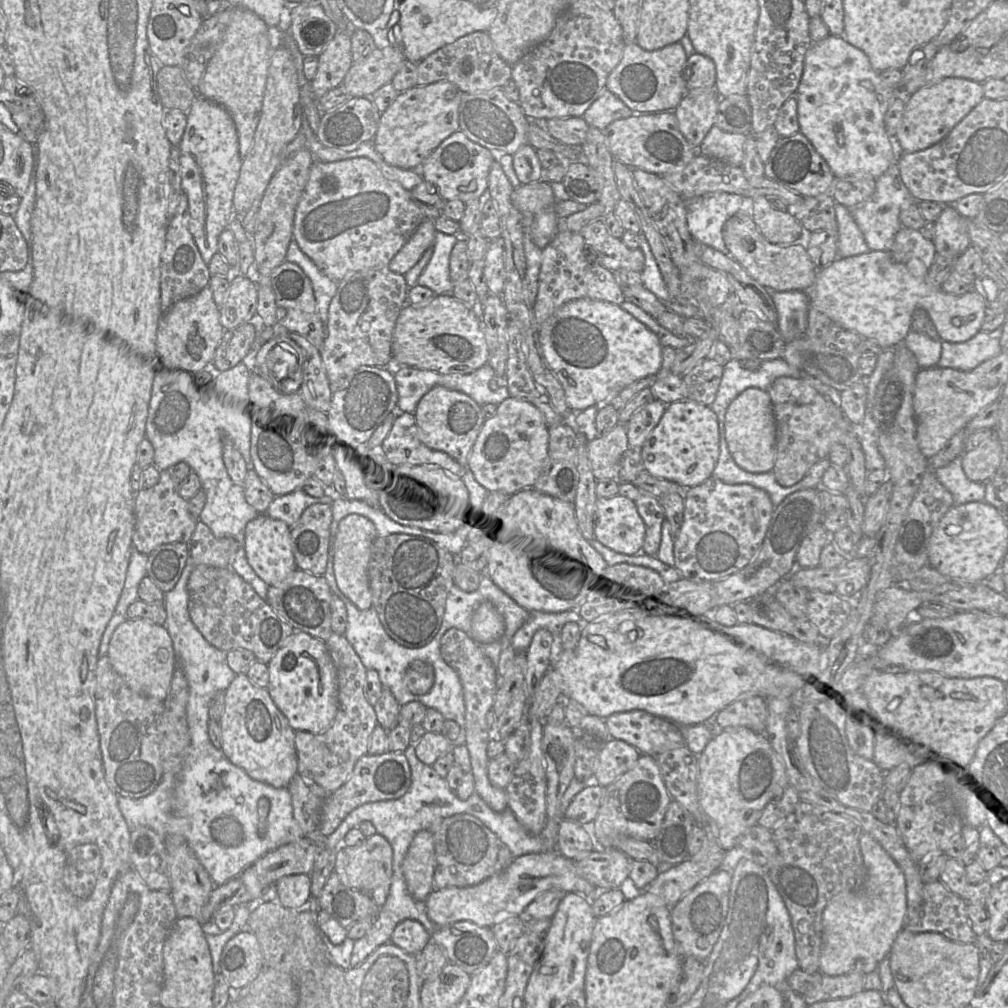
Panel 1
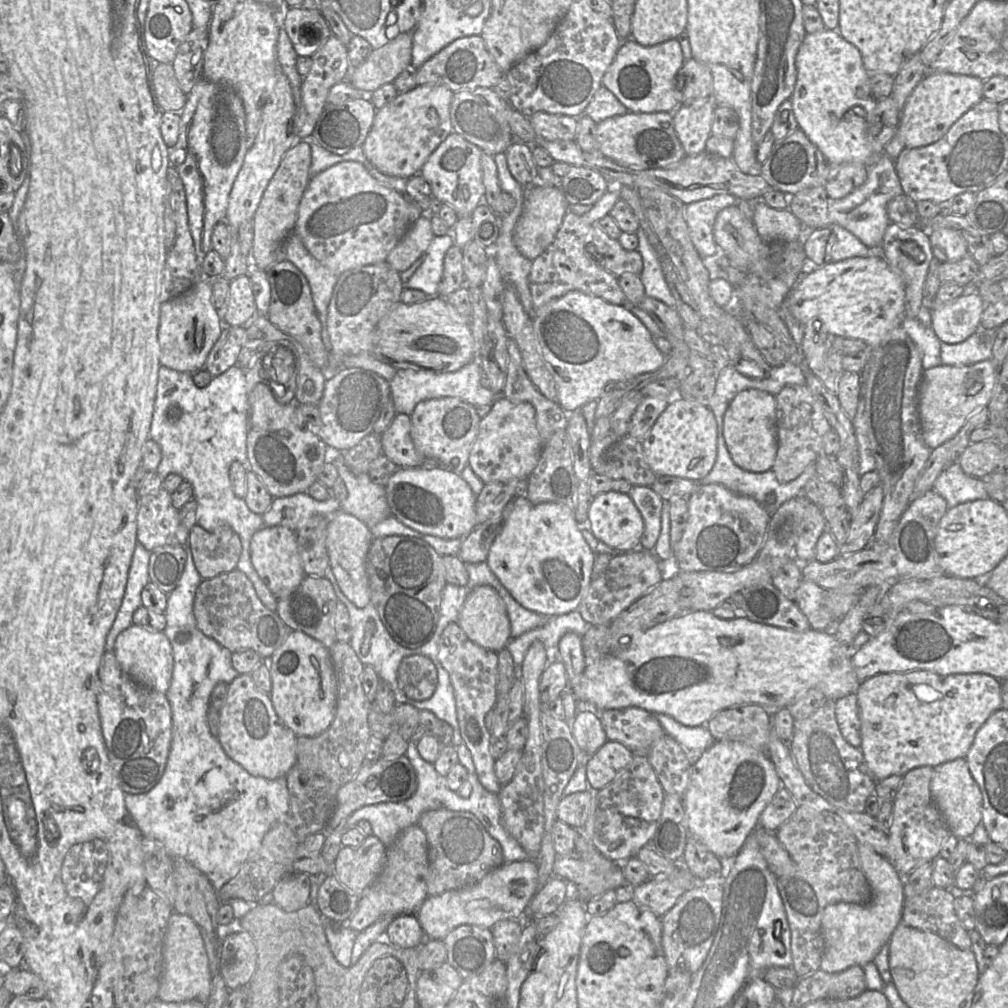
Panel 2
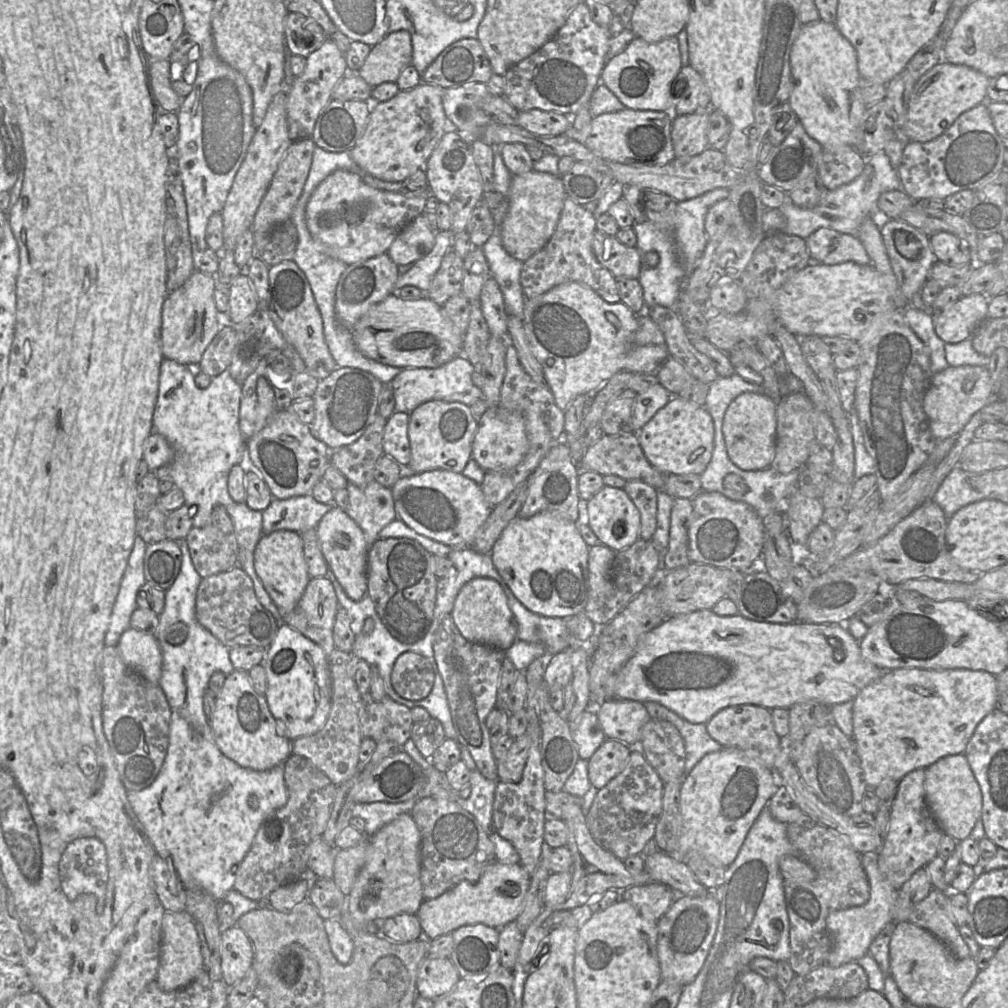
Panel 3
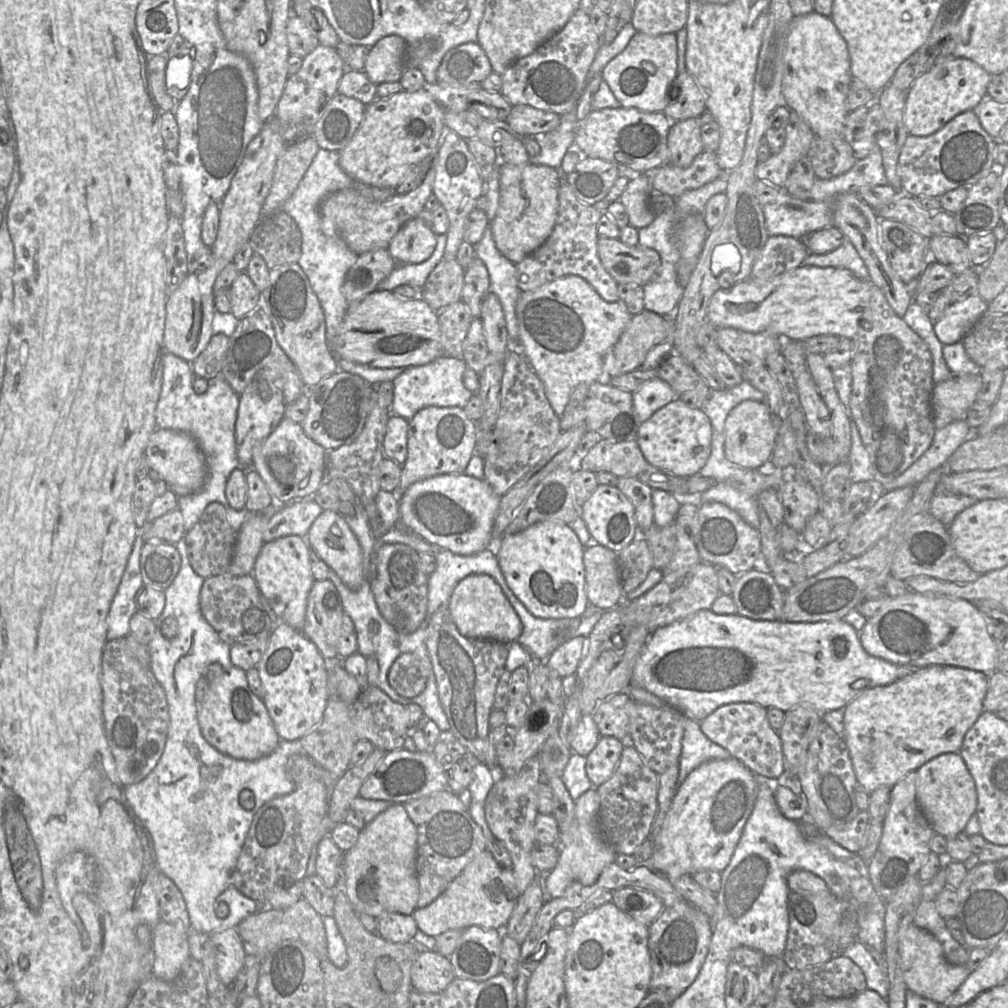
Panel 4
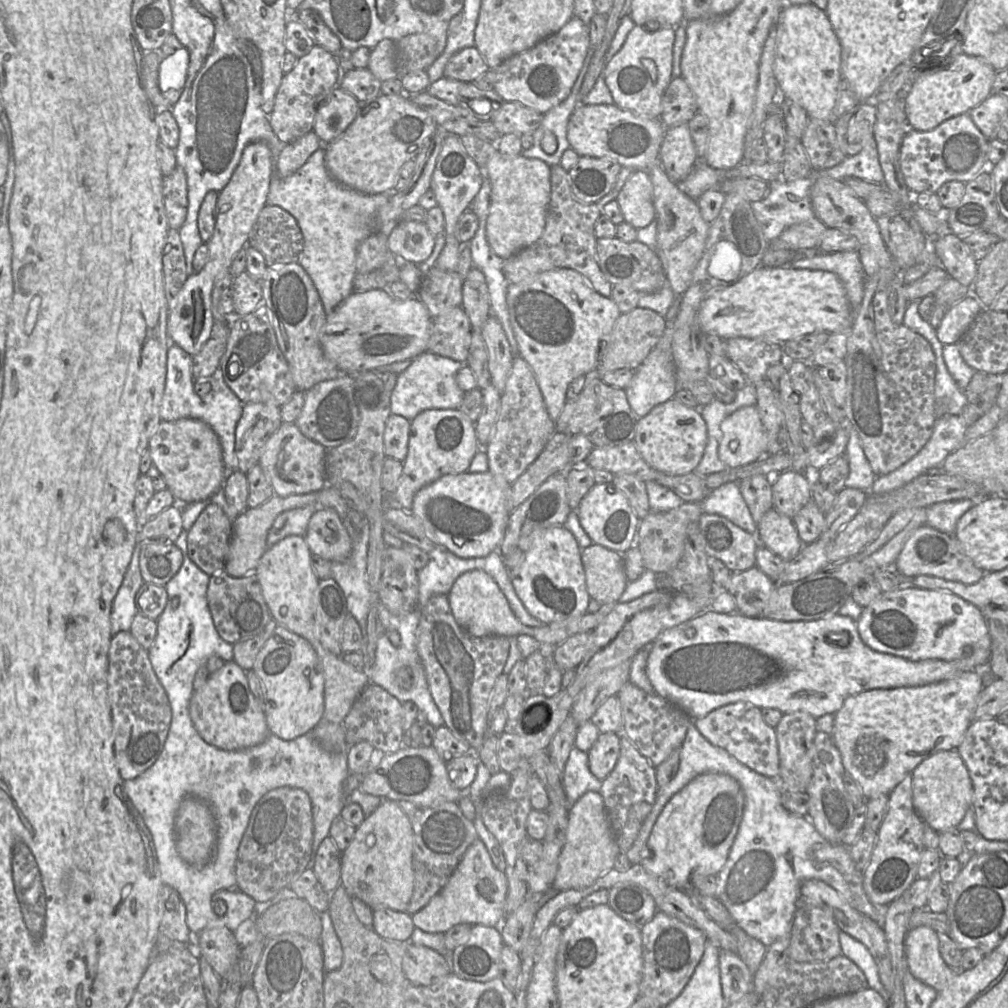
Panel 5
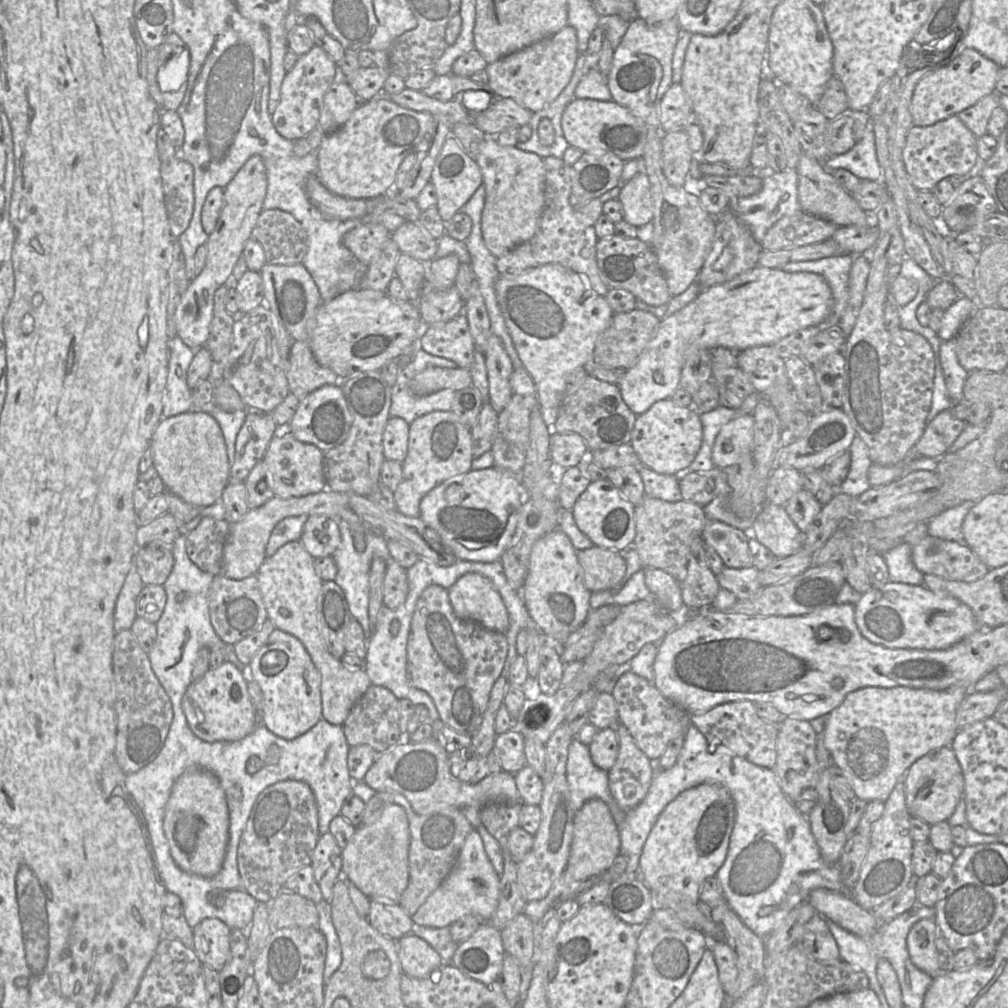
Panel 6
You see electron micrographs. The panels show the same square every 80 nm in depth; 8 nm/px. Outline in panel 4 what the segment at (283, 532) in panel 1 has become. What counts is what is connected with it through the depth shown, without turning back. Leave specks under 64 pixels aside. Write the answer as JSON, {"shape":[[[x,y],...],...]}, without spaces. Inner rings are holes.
{"shape":[[[287,535],[264,543],[255,561],[252,576],[263,598],[281,622],[301,631],[306,617],[307,599],[315,579],[309,560],[306,537]]]}

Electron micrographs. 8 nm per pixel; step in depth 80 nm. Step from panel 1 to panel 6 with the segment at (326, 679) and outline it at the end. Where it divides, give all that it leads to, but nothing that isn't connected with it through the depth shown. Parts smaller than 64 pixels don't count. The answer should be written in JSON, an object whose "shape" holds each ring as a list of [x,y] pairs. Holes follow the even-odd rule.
{"shape":[[[275,628],[248,665],[248,675],[258,683],[263,693],[259,722],[277,737],[293,740],[310,730],[322,718],[320,673],[303,644],[291,634]]]}

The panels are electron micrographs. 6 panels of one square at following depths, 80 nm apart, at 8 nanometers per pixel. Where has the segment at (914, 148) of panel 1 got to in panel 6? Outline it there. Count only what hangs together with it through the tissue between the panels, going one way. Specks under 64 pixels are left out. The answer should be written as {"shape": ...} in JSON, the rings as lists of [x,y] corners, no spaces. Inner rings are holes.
{"shape":[[[963,47],[948,65],[925,74],[915,85],[909,112],[914,126],[931,126],[973,106],[981,98],[996,93],[1000,66],[978,51]]]}

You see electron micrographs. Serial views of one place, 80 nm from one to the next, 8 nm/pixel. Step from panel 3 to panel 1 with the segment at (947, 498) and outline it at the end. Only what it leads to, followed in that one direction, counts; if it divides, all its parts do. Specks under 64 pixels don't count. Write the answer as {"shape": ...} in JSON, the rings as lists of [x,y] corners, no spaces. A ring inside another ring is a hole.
{"shape":[[[963,455],[957,456],[948,465],[935,471],[939,482],[951,493],[954,505],[968,502],[983,501],[985,497],[985,483],[968,479],[963,467]]]}

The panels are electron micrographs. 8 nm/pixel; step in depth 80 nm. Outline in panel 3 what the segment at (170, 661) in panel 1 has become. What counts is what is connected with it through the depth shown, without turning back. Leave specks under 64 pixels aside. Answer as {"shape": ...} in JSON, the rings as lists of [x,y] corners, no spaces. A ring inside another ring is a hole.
{"shape":[[[130,627],[122,634],[117,649],[130,668],[147,681],[159,684],[163,658],[154,634]]]}

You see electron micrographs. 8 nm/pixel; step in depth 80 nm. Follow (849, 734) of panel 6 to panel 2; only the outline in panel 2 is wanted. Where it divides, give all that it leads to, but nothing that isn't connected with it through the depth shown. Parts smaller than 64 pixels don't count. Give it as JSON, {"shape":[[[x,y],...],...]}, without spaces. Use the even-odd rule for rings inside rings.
{"shape":[[[925,670],[878,674],[860,684],[857,690],[861,722],[861,751],[873,778],[878,782],[891,775],[903,776],[922,766],[936,767],[947,761],[965,758],[977,731],[997,710],[1002,709],[1002,681],[983,673],[951,674],[942,676]],[[926,684],[943,697],[935,702],[917,698],[914,687]]]}

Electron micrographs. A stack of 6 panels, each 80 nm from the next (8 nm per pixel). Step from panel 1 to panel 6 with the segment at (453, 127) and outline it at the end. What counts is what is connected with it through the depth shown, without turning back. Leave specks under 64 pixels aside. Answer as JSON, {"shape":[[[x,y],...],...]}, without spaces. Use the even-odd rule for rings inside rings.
{"shape":[[[383,93],[360,102],[347,122],[325,134],[317,150],[316,176],[331,193],[351,199],[382,195],[394,183],[403,159],[426,148],[432,137],[434,117],[428,112],[404,108]]]}

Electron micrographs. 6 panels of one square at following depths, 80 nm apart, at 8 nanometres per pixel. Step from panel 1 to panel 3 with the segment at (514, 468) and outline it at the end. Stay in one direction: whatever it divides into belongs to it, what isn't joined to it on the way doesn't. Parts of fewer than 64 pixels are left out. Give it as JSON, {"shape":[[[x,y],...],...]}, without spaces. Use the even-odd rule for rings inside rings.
{"shape":[[[499,405],[489,406],[478,421],[472,442],[472,459],[485,471],[504,470],[519,464],[527,450],[528,439],[523,416],[517,412],[505,411]]]}

